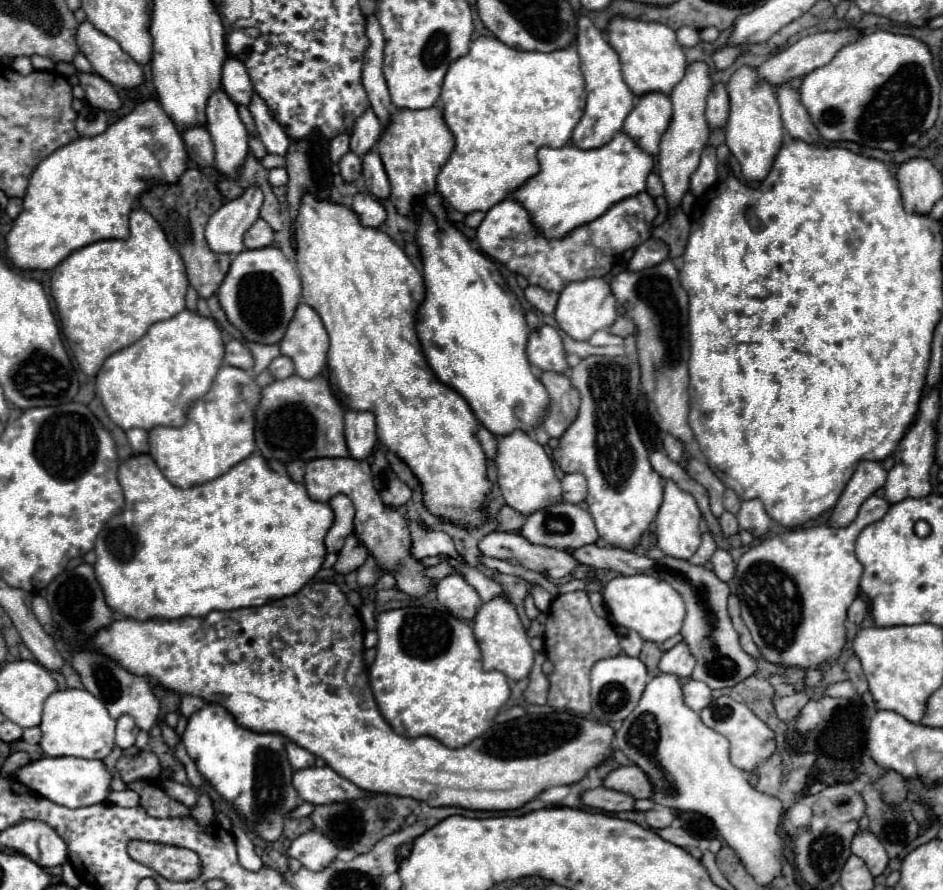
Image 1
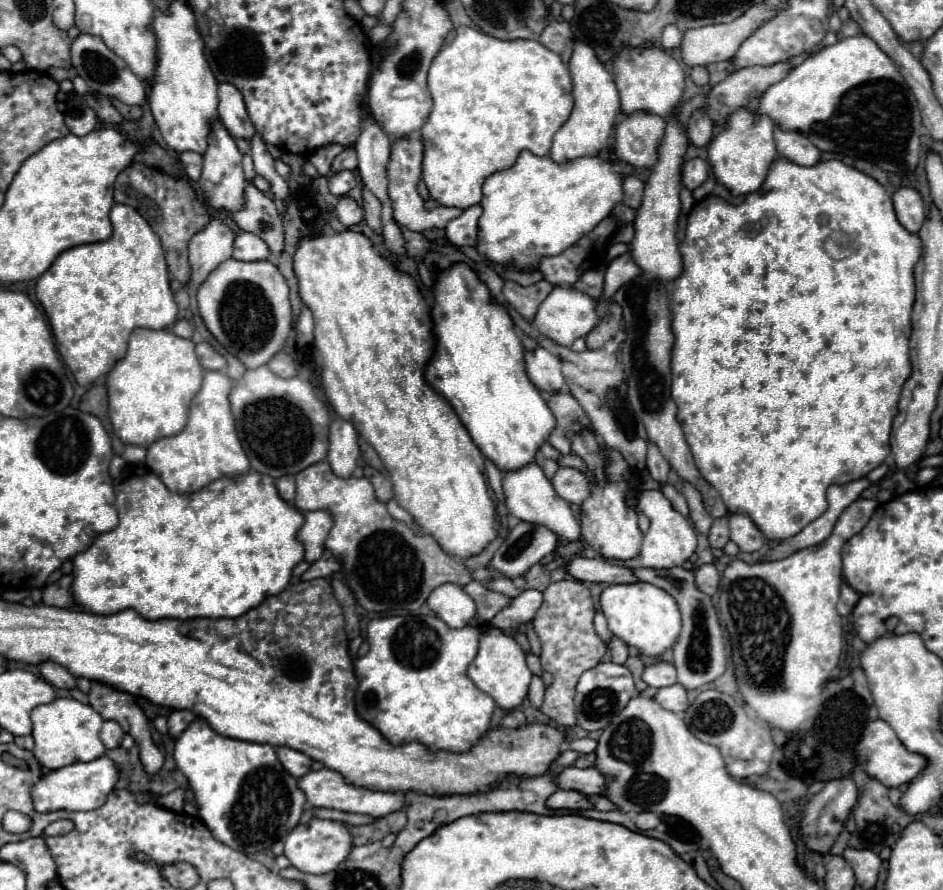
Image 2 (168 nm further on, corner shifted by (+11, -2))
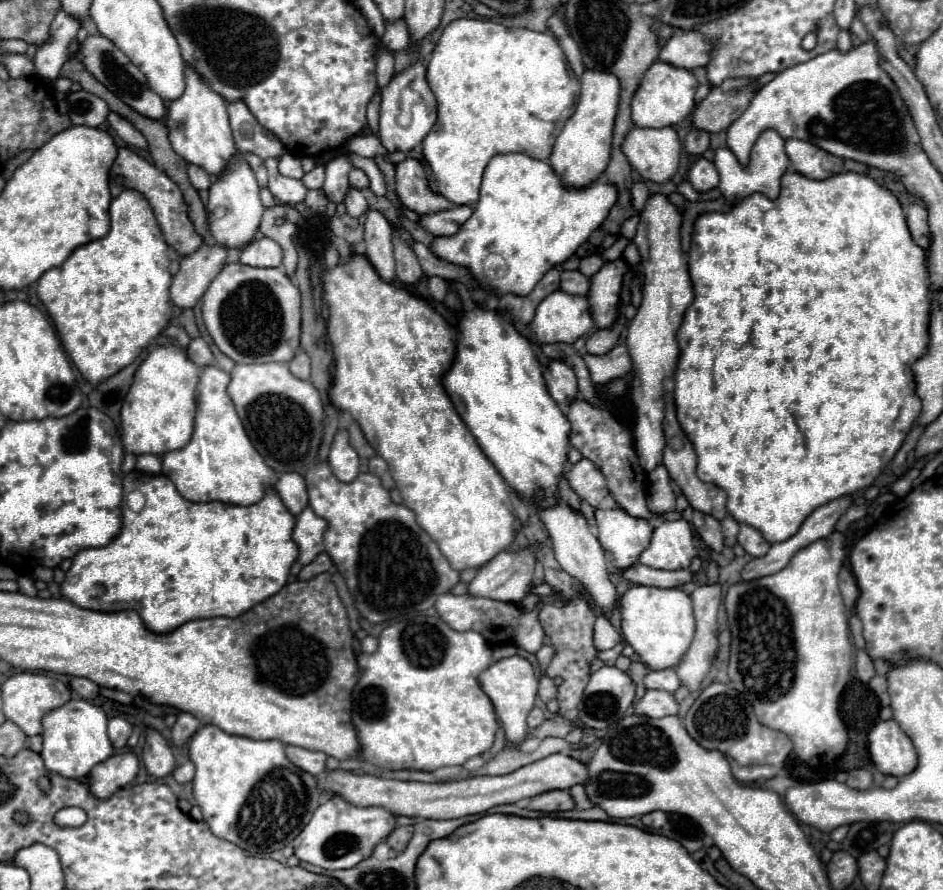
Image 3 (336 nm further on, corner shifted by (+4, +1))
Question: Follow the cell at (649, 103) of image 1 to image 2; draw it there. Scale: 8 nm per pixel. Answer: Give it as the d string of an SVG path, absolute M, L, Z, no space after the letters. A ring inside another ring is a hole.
M635 112L615 128L615 152L621 162L633 168L653 168L659 160L659 146L667 122L661 116Z

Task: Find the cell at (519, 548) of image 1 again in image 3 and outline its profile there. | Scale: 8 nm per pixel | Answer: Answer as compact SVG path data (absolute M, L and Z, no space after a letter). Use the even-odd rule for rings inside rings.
M634 563L626 571L618 571L618 575L634 585L654 585L654 587L680 587L694 577L694 573L686 569L660 571L660 569L646 567L642 563Z

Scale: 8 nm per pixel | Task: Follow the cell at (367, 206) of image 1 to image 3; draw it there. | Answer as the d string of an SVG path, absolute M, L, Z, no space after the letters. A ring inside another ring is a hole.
M354 187L346 193L344 205L346 205L346 213L350 217L360 217L360 215L364 215L368 211L368 203L366 203L364 195L360 193L360 189L354 189Z

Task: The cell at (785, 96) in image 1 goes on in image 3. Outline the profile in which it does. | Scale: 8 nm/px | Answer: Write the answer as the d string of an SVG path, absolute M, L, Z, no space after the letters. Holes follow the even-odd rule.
M786 139L786 155L790 160L788 171L802 173L810 179L826 179L844 169L840 157L802 139Z

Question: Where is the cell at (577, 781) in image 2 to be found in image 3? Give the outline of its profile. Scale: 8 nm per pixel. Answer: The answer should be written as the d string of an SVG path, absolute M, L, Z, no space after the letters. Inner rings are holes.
M556 753L514 773L502 777L470 777L450 783L416 783L416 781L396 781L382 779L374 775L358 775L352 771L330 771L324 779L318 779L318 789L340 795L356 807L382 807L392 815L424 817L424 819L456 819L464 815L480 815L502 803L518 803L526 797L554 791L570 789L574 785L586 785L586 765L570 757L568 753Z

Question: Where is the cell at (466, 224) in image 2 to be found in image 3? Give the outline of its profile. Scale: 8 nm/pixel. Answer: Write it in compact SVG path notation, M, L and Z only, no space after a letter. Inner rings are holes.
M460 205L460 207L452 207L448 211L440 211L436 215L424 215L420 225L436 237L454 235L454 231L458 231L458 227L462 227L462 223L466 223L466 219L470 219L472 213L474 211L470 205Z

